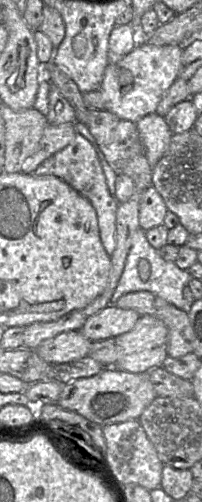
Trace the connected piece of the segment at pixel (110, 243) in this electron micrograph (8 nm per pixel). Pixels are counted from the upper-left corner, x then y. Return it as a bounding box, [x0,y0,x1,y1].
[33,133,119,257]

